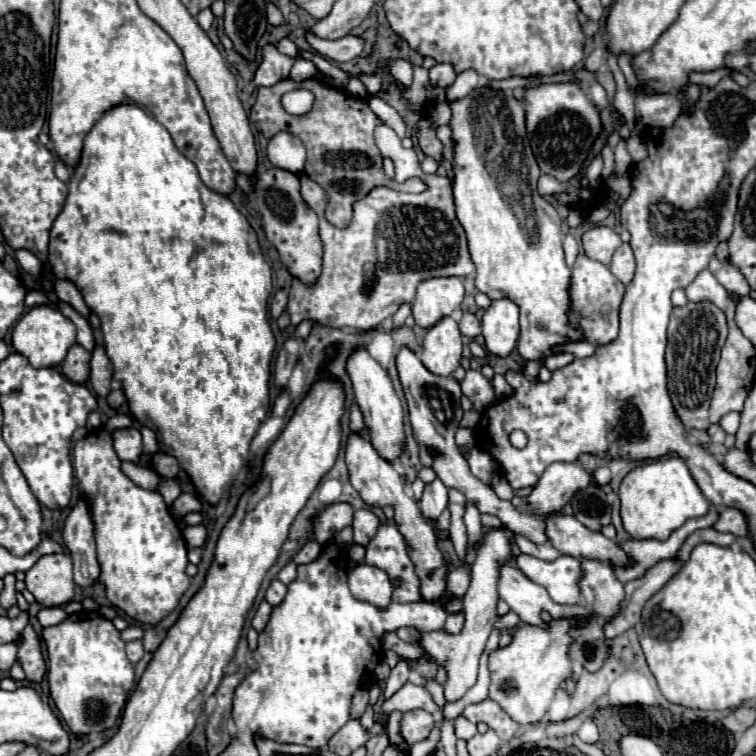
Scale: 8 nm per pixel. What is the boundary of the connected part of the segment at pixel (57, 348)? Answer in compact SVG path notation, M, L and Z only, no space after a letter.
M34 306L30 308L14 326L12 330L12 346L18 354L26 356L34 368L48 368L58 366L64 358L68 348L76 342L76 326L62 316L58 310L48 306Z

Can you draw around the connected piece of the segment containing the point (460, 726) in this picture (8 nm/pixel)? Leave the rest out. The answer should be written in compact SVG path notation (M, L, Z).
M458 716L458 718L454 720L454 728L456 728L456 736L458 736L460 740L470 740L470 738L476 734L476 724L468 722L468 720L462 718L462 716Z

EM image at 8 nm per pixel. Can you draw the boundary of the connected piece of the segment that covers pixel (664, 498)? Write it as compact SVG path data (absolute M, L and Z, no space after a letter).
M678 456L636 466L624 476L618 496L622 522L632 538L666 540L686 520L704 516L708 512L708 500L700 492L686 462Z

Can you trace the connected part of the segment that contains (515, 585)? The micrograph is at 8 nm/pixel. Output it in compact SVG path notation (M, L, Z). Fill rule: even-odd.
M500 564L498 596L514 610L524 622L538 622L540 610L550 610L554 618L562 614L590 614L586 606L558 606L546 594L546 588L530 582L520 570L510 564Z

